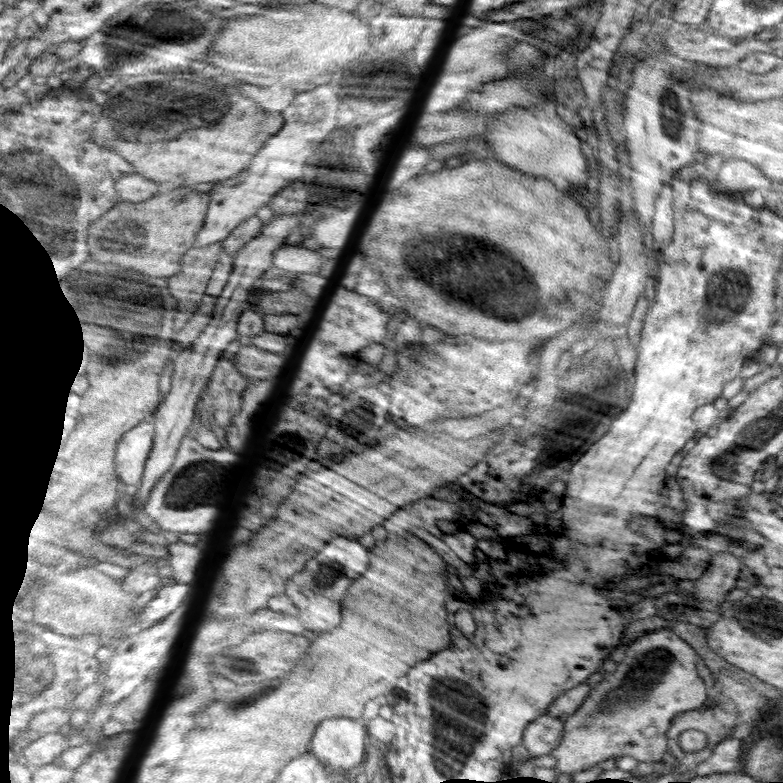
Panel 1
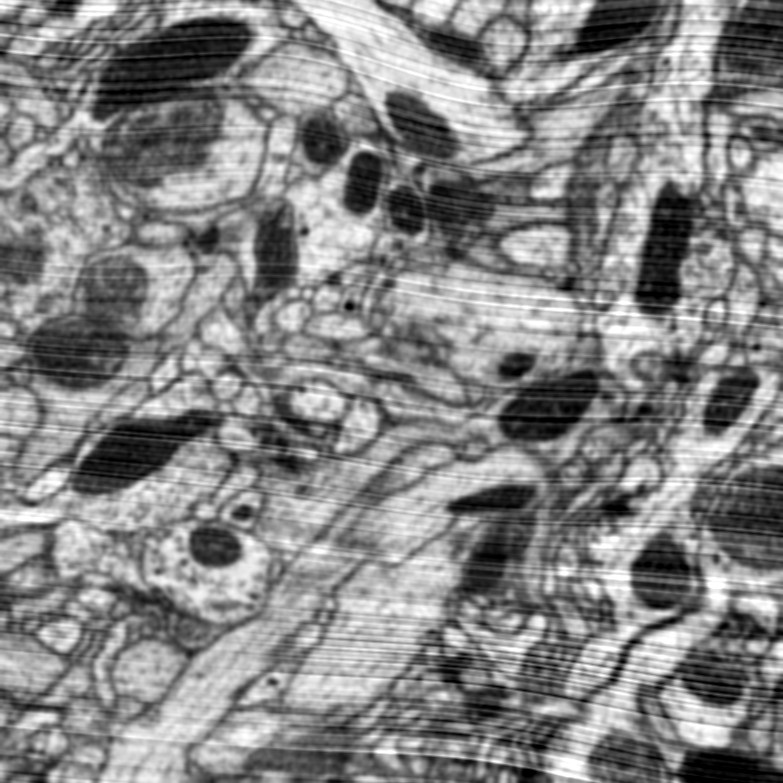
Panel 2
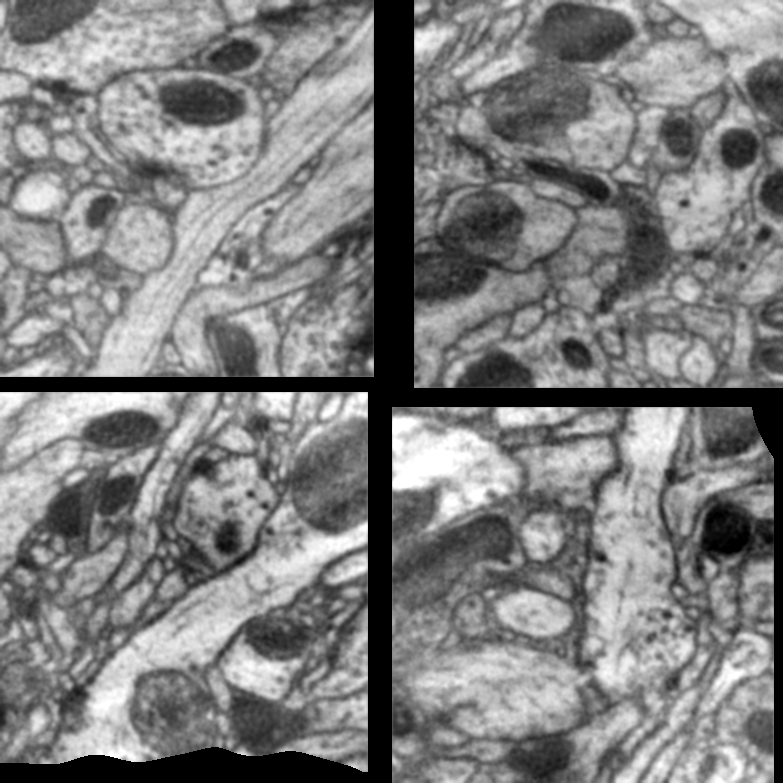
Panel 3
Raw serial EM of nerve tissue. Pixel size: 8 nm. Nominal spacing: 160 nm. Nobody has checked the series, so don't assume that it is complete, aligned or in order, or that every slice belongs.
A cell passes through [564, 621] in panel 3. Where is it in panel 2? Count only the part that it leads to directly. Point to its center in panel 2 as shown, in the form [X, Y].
[547, 246]

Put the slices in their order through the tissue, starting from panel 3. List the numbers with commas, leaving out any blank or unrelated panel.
3, 2, 1

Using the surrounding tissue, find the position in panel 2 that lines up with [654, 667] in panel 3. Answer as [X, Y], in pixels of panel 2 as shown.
[686, 296]

